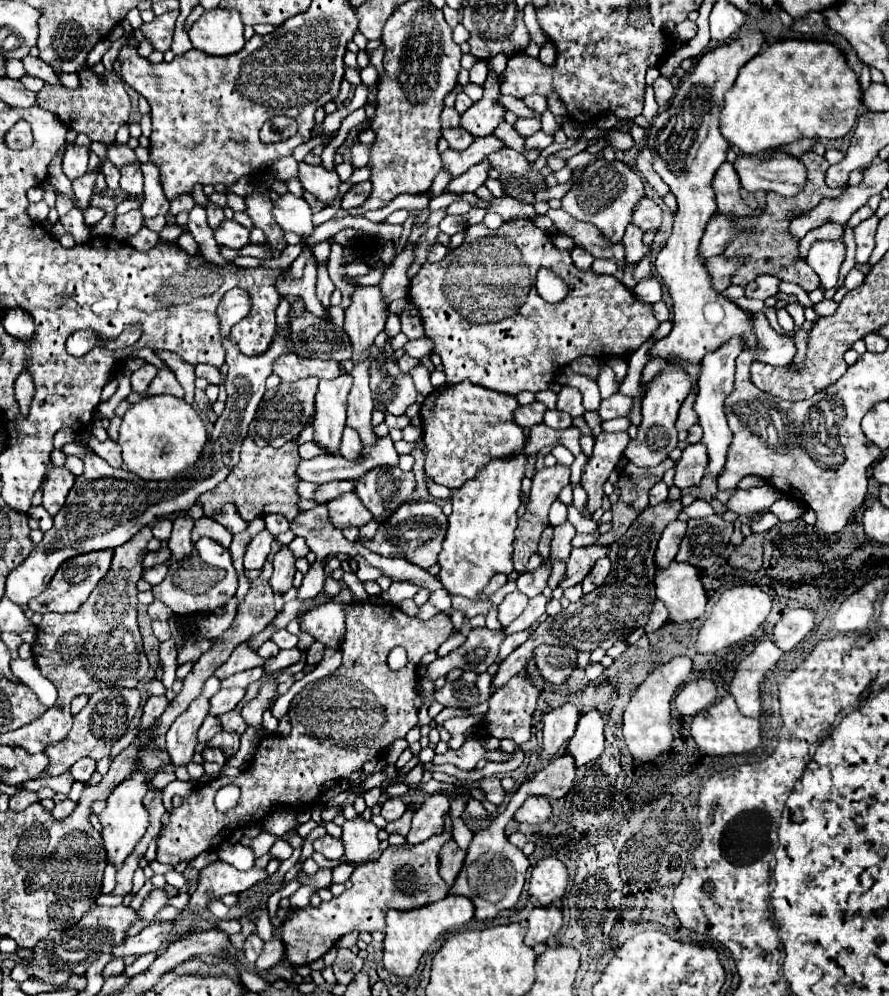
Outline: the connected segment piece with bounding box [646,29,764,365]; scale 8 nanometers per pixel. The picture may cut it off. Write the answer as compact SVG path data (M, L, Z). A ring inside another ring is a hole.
M742 29L732 43L704 53L696 61L696 67L680 81L670 107L660 111L646 131L646 143L654 155L654 169L678 201L674 231L654 261L654 267L674 301L674 327L666 339L656 341L650 349L650 357L680 359L700 365L706 353L720 349L734 337L744 339L744 351L760 349L754 329L756 313L740 309L732 299L712 287L712 275L700 257L700 241L708 221L716 213L712 179L716 169L726 161L726 151L730 147L718 131L722 99L736 81L742 65L746 65L748 59L760 51L762 43L764 35L760 31Z

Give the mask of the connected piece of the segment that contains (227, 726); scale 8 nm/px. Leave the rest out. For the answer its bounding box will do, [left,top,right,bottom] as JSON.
[218,711,246,733]

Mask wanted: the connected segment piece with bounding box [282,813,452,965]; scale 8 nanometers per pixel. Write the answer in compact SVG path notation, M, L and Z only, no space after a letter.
M450 813L444 815L444 831L438 835L432 835L426 843L420 845L398 845L398 847L388 847L382 851L380 859L376 861L368 861L362 863L354 869L352 873L352 887L346 889L340 897L334 897L332 901L324 903L320 907L308 907L308 909L298 909L294 911L286 923L282 923L282 943L286 947L286 957L292 965L306 965L312 963L316 959L320 959L324 953L330 951L330 947L336 945L336 941L340 937L344 937L346 933L352 931L384 931L386 929L386 913L390 909L396 911L412 911L412 909L420 909L424 905L430 905L434 901L440 901L448 895L448 885L442 881L438 869L440 869L440 849L452 841L452 817Z

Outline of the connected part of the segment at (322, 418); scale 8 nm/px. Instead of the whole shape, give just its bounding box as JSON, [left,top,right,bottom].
[314,373,354,453]

